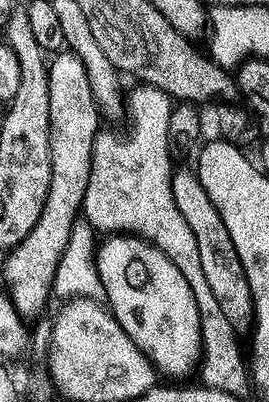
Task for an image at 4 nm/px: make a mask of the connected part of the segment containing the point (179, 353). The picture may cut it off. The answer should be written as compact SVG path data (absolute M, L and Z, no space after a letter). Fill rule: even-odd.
M109 235L106 236L105 239L105 242L102 240L100 244L98 244L96 265L101 286L105 289L104 300L107 302L109 312L112 313L113 318L119 323L119 327L123 327L123 331L127 331L127 335L133 340L135 347L139 347L139 351L143 351L149 357L149 362L153 365L153 368L157 370L158 374L165 376L166 373L169 377L185 377L189 372L193 373L194 370L198 368L198 364L202 359L200 315L199 307L196 306L197 293L194 288L190 285L188 279L180 273L175 263L173 263L163 251L157 249L154 245L150 245L146 240L130 235Z

